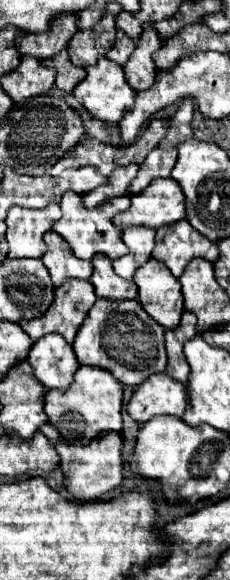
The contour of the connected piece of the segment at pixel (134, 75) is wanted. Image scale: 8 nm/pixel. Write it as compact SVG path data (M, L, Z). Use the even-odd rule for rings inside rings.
M143 24L143 36L137 40L135 56L131 56L127 66L123 66L127 82L137 92L149 90L153 86L155 76L157 76L157 68L155 68L155 62L153 62L153 52L157 52L161 46L163 46L163 40L155 32L155 26L153 24Z

